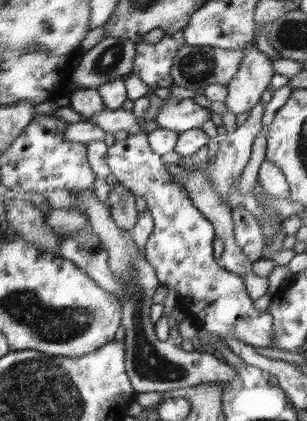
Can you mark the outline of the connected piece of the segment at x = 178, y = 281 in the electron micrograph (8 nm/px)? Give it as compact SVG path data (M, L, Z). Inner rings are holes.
M141 133L140 135L130 135L126 139L122 140L122 142L114 142L110 148L107 149L106 161L111 169L111 175L116 177L118 182L124 186L124 188L128 188L130 192L132 192L135 196L141 195L145 198L148 211L152 214L154 220L154 227L151 236L148 238L145 247L146 259L154 266L154 269L157 273L157 278L159 282L173 289L178 294L178 304L179 307L185 310L187 317L192 317L199 327L206 329L206 331L211 334L218 334L221 338L226 336L234 336L238 339L241 339L242 342L248 345L253 345L254 347L264 347L268 349L268 347L273 347L273 317L267 315L266 311L261 312L254 308L254 300L248 295L246 291L246 286L244 285L243 279L236 275L235 273L230 273L228 269L224 269L222 266L219 266L214 261L214 250L212 248L212 241L216 238L214 233L214 226L208 219L203 216L203 213L194 207L193 201L190 199L188 194L186 194L185 188L180 186L176 186L174 184L174 180L172 180L171 174L164 169L164 161L162 161L161 156L159 156L155 151L152 151L152 148L149 146L148 136L147 134Z

